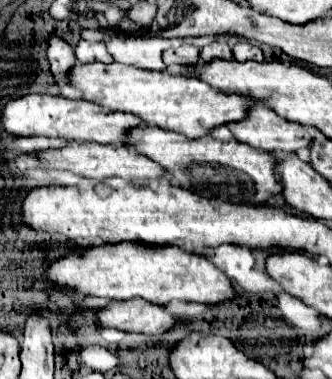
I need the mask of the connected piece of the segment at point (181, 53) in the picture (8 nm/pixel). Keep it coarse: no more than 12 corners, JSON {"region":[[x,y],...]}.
{"region":[[191,44],[163,52],[165,66],[195,66],[199,50]]}

